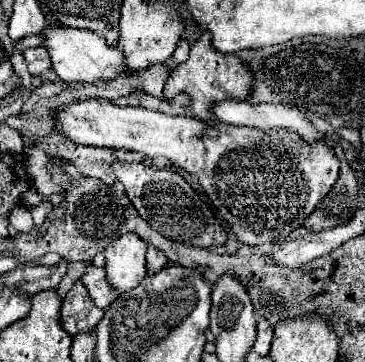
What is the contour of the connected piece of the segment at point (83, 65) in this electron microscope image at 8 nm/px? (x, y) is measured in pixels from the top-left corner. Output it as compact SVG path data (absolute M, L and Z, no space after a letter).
M46 28L44 30L46 42L44 48L50 52L52 58L52 70L64 80L64 82L106 82L114 80L116 76L122 76L124 70L120 66L124 64L124 54L120 54L118 46L108 46L106 40L90 30L76 30L76 28Z

